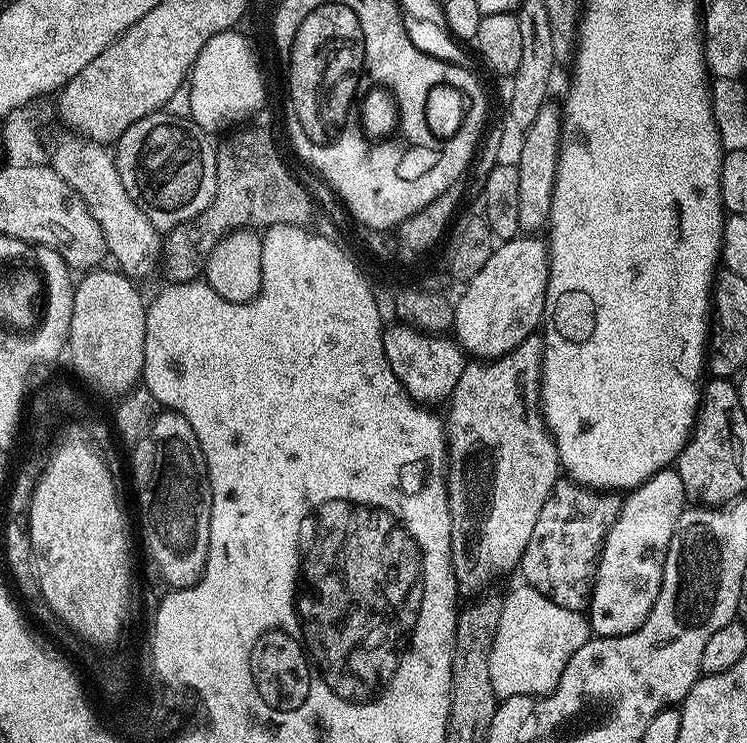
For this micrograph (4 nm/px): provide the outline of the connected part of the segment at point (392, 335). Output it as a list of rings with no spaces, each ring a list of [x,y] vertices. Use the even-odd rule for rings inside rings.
[[[392,322],[384,328],[382,346],[386,362],[390,362],[390,370],[394,370],[409,396],[422,406],[436,406],[439,400],[447,401],[454,386],[458,386],[458,378],[462,378],[466,353],[455,339],[448,338],[444,334],[422,332],[403,322]]]

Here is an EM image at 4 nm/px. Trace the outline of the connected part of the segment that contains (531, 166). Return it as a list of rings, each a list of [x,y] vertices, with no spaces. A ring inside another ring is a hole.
[[[546,102],[538,110],[526,138],[522,142],[522,158],[516,163],[520,171],[518,182],[518,222],[521,229],[528,234],[536,234],[540,227],[547,225],[552,218],[556,176],[559,170],[564,118],[559,103]]]

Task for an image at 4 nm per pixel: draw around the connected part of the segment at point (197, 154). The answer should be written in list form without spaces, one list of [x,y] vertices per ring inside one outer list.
[[[164,110],[152,112],[134,122],[134,126],[126,129],[114,144],[118,178],[122,178],[126,194],[134,198],[161,234],[195,220],[208,209],[215,198],[217,151],[213,142],[208,141],[211,140],[209,133],[191,119],[179,120],[166,113]]]

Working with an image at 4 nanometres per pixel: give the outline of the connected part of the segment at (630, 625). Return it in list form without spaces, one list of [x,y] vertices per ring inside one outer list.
[[[669,466],[655,472],[652,477],[647,480],[645,484],[638,485],[637,488],[631,489],[623,497],[624,505],[618,514],[618,518],[614,522],[614,526],[608,531],[608,537],[604,539],[604,548],[600,551],[600,565],[596,567],[596,582],[592,586],[592,598],[588,601],[586,609],[587,621],[590,625],[591,631],[600,638],[611,638],[614,636],[625,636],[634,630],[638,630],[642,626],[642,622],[646,622],[646,618],[650,614],[650,610],[654,606],[654,602],[658,598],[658,590],[662,586],[662,574],[664,573],[664,559],[666,558],[666,550],[670,546],[670,538],[676,529],[676,523],[681,514],[684,513],[686,507],[686,497],[684,494],[684,487],[682,486],[682,478],[676,473],[675,467]]]

